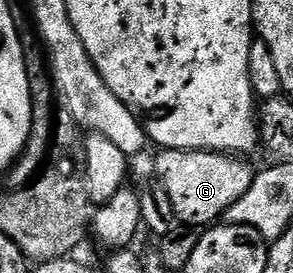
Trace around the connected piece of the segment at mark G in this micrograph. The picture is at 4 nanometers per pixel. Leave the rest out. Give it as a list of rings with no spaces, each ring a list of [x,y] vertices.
[[[164,150],[159,154],[161,156],[156,164],[156,172],[160,176],[157,177],[174,206],[177,221],[192,219],[196,224],[211,225],[219,221],[227,213],[228,207],[238,202],[252,185],[254,168],[243,164],[240,161],[243,159],[213,152]]]

